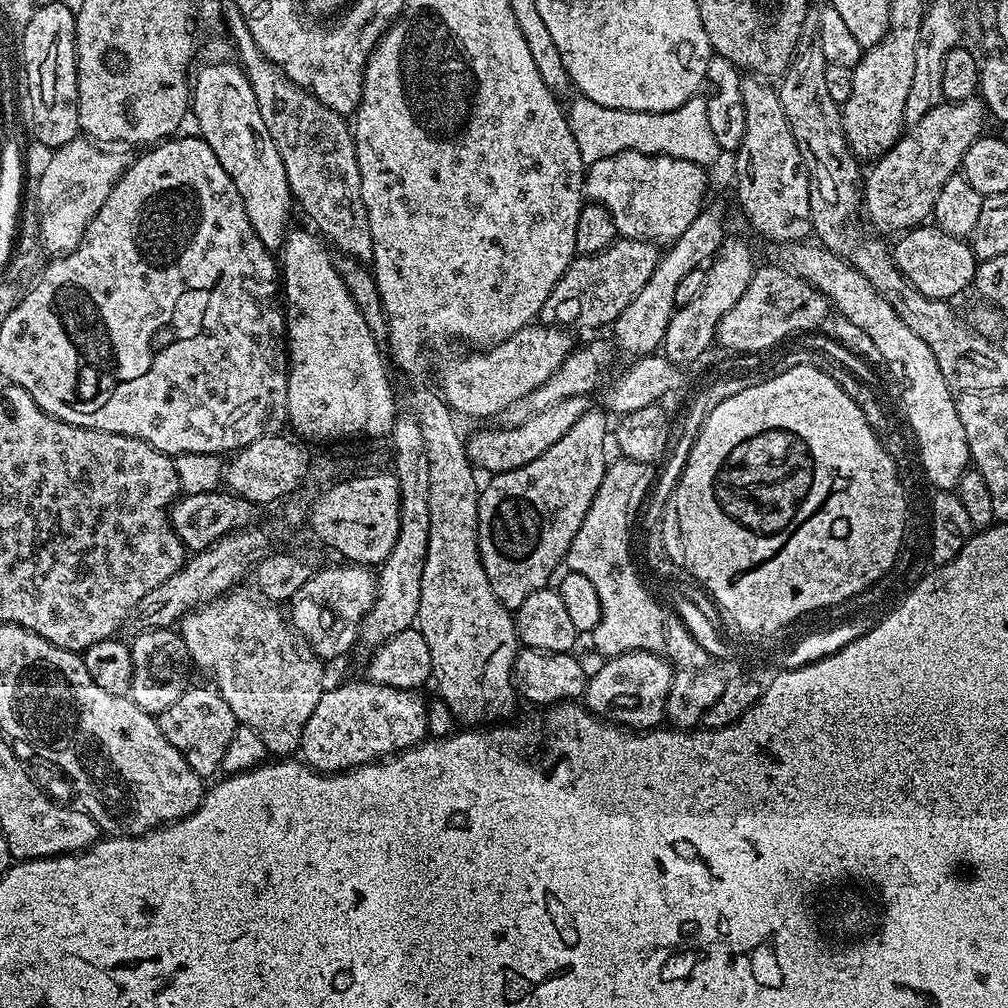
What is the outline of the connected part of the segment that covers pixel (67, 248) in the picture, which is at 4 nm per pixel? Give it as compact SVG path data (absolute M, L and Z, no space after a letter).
M77 138L64 147L55 149L45 159L44 168L38 173L37 180L40 181L36 184L34 204L40 213L40 245L49 257L64 256L80 245L90 222L96 217L98 210L102 210L106 198L110 198L114 186L128 170L130 156L124 152L127 151L109 150L87 138Z

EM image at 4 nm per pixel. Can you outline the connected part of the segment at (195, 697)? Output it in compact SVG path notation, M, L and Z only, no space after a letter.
M189 686L166 710L158 713L158 723L162 734L166 734L166 742L186 758L190 770L194 770L201 778L215 777L221 771L226 758L226 746L230 746L230 738L234 738L238 727L234 718L234 710L226 706L226 698L222 698L215 687L196 688Z

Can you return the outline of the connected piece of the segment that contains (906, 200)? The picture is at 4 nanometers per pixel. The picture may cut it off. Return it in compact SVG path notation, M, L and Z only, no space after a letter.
M977 97L942 102L898 139L887 154L873 163L871 167L873 169L869 176L867 173L862 186L862 206L864 214L867 214L873 224L871 227L882 234L885 234L884 232L898 234L923 225L927 221L925 219L931 217L933 206L937 204L938 195L942 192L942 186L959 171L966 150L983 135L985 118L988 118L985 106Z

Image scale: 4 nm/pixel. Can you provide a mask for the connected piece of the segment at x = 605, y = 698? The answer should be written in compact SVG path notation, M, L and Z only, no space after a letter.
M627 652L607 657L604 665L588 677L582 703L593 716L615 722L629 730L651 730L665 723L666 698L670 694L674 668L663 655Z

